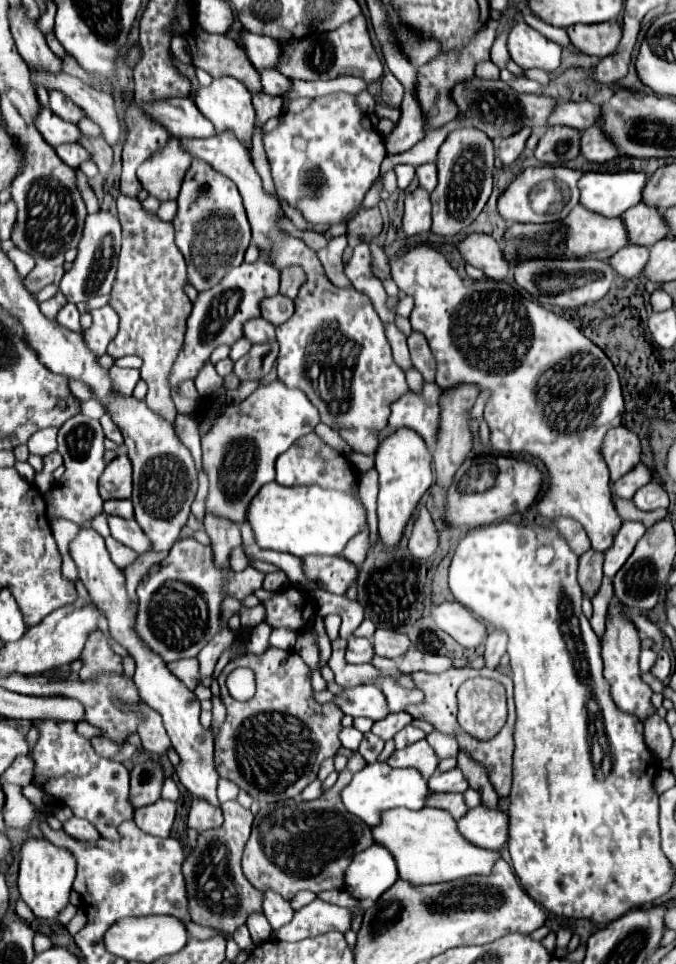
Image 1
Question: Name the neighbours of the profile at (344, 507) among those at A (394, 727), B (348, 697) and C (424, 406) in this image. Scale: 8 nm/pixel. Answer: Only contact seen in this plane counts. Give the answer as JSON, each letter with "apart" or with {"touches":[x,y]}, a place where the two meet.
{"A":"apart","B":"apart","C":"apart"}

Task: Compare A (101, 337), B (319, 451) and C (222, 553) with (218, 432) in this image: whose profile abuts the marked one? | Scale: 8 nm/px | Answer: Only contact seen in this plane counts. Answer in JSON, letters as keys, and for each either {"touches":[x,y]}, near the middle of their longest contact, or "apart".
{"A":"apart","B":{"touches":[286,450]},"C":{"touches":[224,518]}}

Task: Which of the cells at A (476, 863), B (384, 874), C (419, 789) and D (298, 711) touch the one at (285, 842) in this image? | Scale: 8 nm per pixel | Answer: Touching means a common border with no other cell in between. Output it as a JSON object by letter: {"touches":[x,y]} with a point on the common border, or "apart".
{"A":{"touches":[372,834]},"B":{"touches":[351,860]},"C":{"touches":[346,807]},"D":{"touches":[279,801]}}

